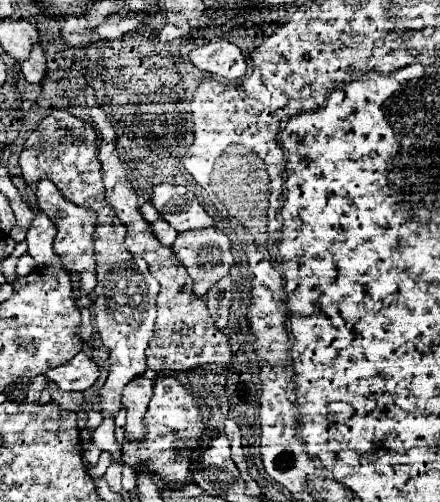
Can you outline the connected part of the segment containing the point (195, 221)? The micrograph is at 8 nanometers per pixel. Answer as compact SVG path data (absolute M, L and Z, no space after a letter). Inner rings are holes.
M175 184L153 186L151 202L163 214L163 218L173 228L177 228L177 232L209 228L215 222L197 202L195 194L189 192L185 186L175 186Z

